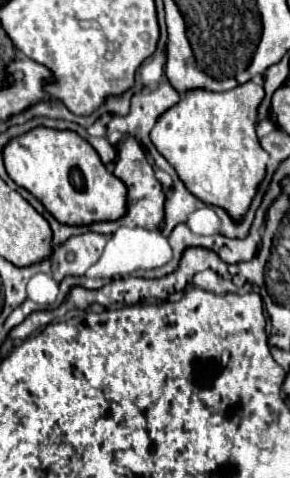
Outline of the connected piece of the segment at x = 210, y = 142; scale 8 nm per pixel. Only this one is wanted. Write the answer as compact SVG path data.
M253 81L223 93L187 91L181 103L161 115L153 127L153 143L173 165L179 179L207 205L219 205L235 223L241 223L265 177L267 155L259 145L255 125L265 93Z

